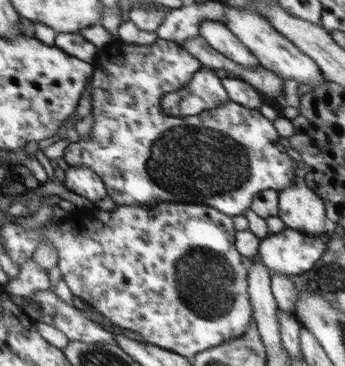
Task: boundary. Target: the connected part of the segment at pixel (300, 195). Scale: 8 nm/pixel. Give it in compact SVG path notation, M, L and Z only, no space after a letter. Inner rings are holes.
M306 180L278 193L279 217L287 228L319 236L325 232L324 220L328 217L325 202L312 188L306 188L304 184Z

